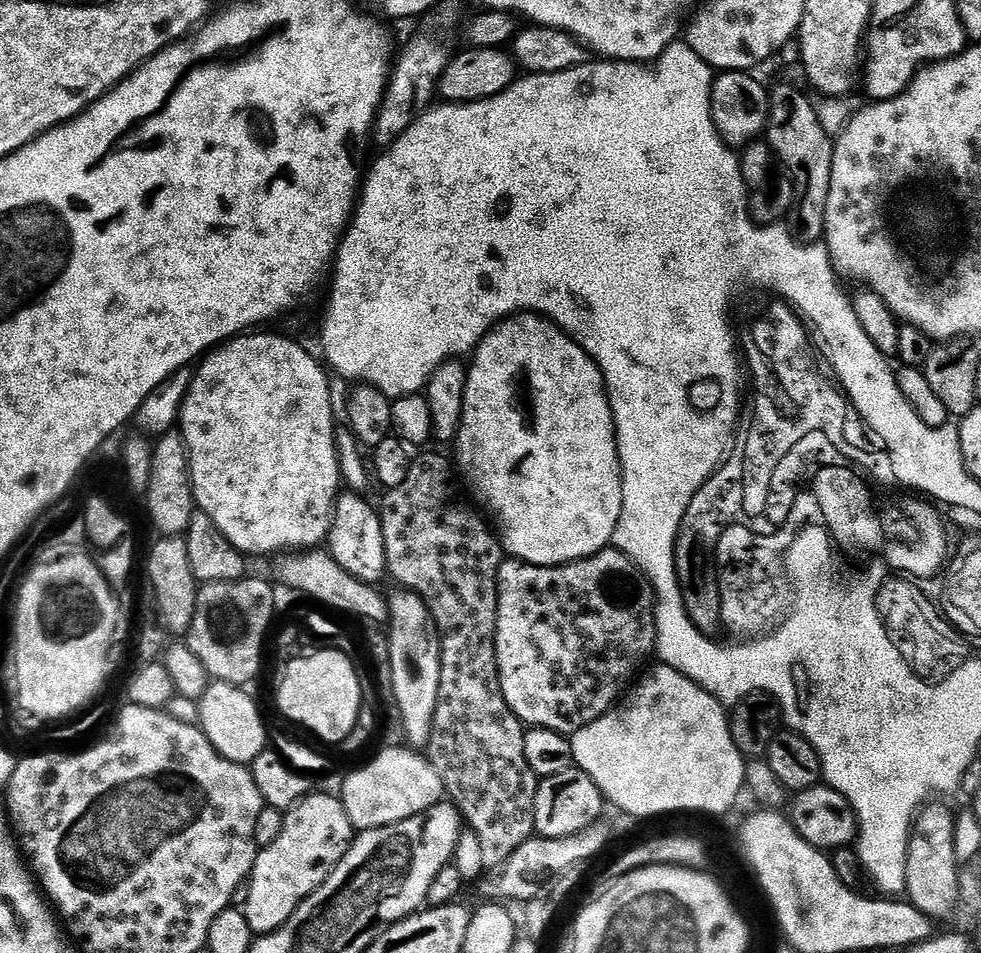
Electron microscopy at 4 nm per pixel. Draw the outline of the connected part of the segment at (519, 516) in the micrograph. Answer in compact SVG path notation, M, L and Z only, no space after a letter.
M521 312L515 316L509 316L507 320L501 320L499 324L495 324L487 334L476 345L474 351L471 353L470 361L467 365L468 381L466 382L466 394L464 395L464 409L462 410L462 422L460 429L454 441L454 449L456 448L456 456L454 455L455 463L458 465L458 472L464 475L466 483L472 487L472 492L481 500L482 503L488 507L487 515L493 516L496 519L494 523L495 531L498 533L498 539L507 555L509 557L524 560L527 564L534 566L542 566L543 568L556 568L559 564L573 564L575 560L585 560L594 554L603 552L605 548L613 543L616 535L616 527L618 526L618 518L622 514L622 478L620 477L620 451L616 445L616 423L612 417L612 403L608 400L608 390L604 386L604 374L601 372L600 367L596 365L595 360L589 356L588 352L580 347L563 328L552 323L547 316L537 314L534 312Z

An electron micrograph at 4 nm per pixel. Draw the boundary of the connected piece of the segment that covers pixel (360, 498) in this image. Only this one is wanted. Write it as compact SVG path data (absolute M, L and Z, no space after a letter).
M345 491L337 496L336 506L332 510L332 528L326 541L327 551L354 578L376 586L388 572L386 542L382 538L380 513L367 504L365 497L358 492Z

